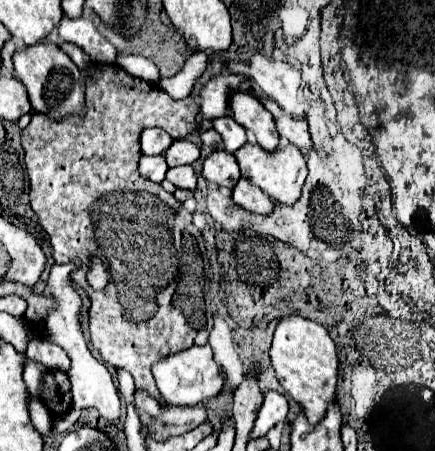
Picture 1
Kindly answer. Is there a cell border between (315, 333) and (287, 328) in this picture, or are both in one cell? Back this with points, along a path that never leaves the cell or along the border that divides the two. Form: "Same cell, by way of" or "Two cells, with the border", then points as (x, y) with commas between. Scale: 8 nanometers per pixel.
Same cell, by way of (301, 332)

